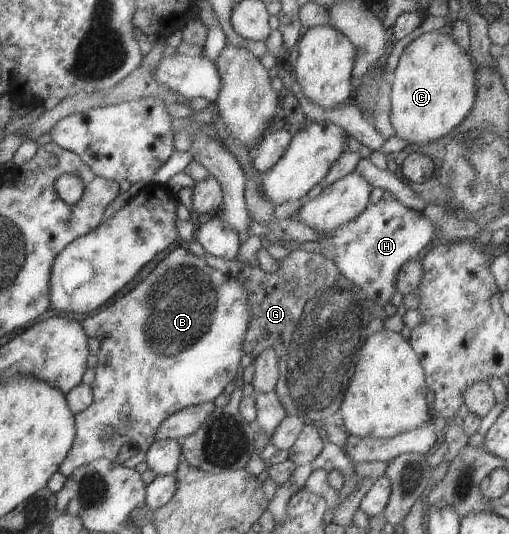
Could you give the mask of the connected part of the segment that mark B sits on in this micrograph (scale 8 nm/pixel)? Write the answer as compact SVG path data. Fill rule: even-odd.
M182 244L182 246L177 246L166 254L139 284L131 288L131 290L121 296L121 298L117 298L113 304L109 304L107 308L102 308L102 310L99 310L99 312L93 316L81 317L81 326L88 337L94 337L95 334L99 335L100 332L104 332L104 336L102 338L97 338L100 341L100 347L99 352L96 354L97 366L94 367L94 379L90 383L90 389L92 390L91 404L81 412L74 414L74 439L69 452L67 452L65 458L59 465L58 472L65 477L69 476L77 467L98 458L109 459L109 462L119 462L124 467L132 469L138 462L143 462L145 460L145 453L149 445L153 442L152 438L155 429L160 425L160 422L164 421L164 418L167 418L170 414L182 408L212 402L216 396L224 393L223 390L225 386L235 382L234 378L235 374L237 374L239 361L244 355L242 342L244 341L244 334L246 333L246 328L248 327L250 319L250 306L246 305L247 299L248 294L241 281L238 281L235 277L223 274L217 269L211 268L206 263L204 256L200 257L193 255L189 249L187 249L186 244ZM105 427L113 427L114 434L119 432L117 441L115 441L113 437L109 439L102 438L102 432Z

